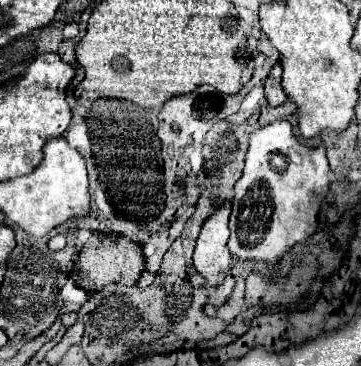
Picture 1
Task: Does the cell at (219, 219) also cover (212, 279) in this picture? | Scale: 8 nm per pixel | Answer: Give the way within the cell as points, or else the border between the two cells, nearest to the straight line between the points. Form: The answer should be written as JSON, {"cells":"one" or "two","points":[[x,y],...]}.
{"cells":"one","points":[[205,271]]}

